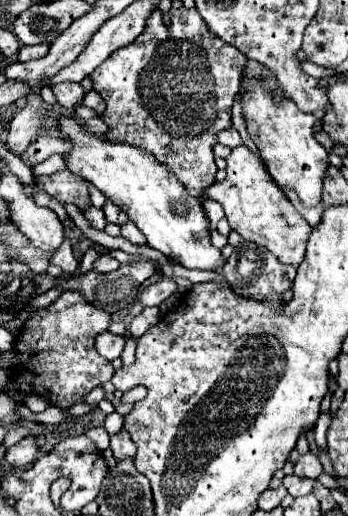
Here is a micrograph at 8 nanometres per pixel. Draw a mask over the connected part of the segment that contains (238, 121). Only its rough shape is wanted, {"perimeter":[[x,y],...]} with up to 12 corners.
{"perimeter":[[241,100],[233,104],[233,128],[239,132],[249,150],[259,154],[257,146],[247,134]]}

